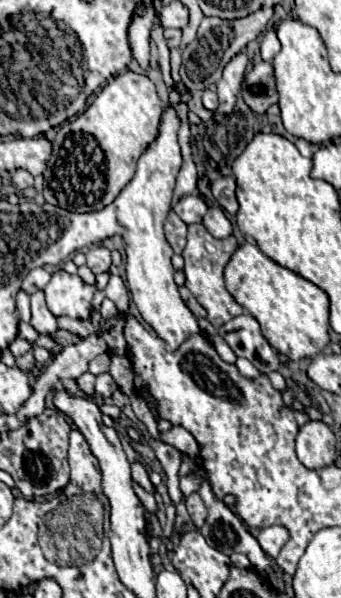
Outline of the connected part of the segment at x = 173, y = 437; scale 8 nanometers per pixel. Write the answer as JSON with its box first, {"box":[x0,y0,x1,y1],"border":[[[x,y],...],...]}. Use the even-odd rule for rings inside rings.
{"box":[160,427,198,459],"border":[[[172,427],[170,431],[162,431],[160,441],[176,447],[178,451],[190,455],[192,459],[196,459],[196,455],[198,455],[198,445],[196,445],[194,437],[184,427]]]}

